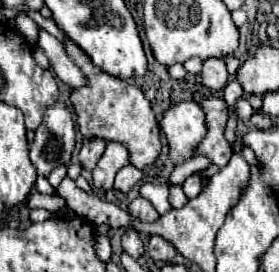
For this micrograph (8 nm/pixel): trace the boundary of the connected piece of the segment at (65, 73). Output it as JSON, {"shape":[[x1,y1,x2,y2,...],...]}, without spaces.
{"shape":[[40,29,38,47,44,49,46,57,50,59,50,65,52,65,54,73,56,73,66,85,70,85,70,87,74,87,74,89,80,89,80,87,86,87,86,85,88,85,88,79,84,77,84,73,80,71,80,67,76,67,76,65,70,61,64,45,62,45,56,37,52,37,50,33,46,33,44,29]]}

